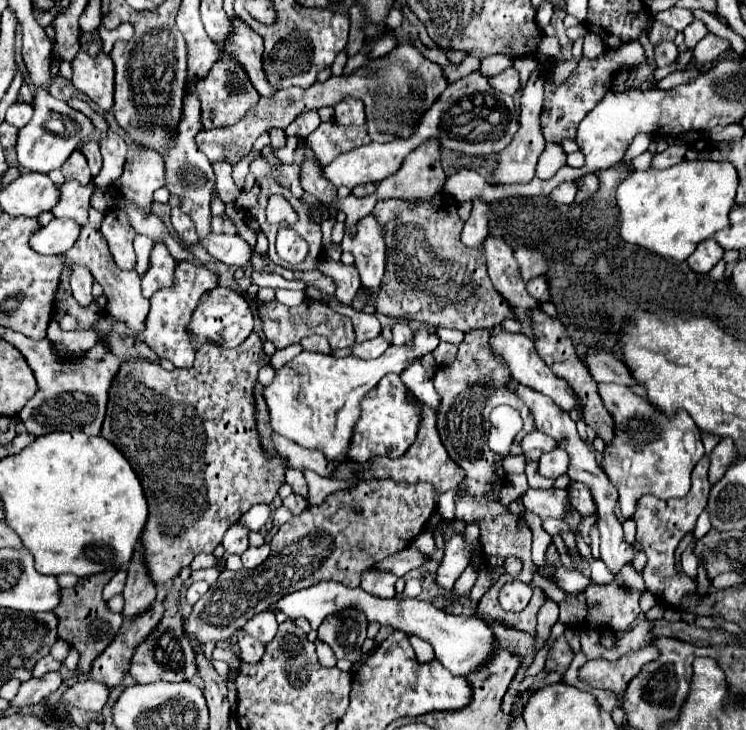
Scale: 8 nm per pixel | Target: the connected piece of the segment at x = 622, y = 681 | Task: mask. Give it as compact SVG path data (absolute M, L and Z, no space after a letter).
M643 647L629 655L623 655L617 661L607 659L589 659L579 669L579 679L591 681L593 687L609 689L615 693L623 693L627 683L639 673L639 669L657 657L655 647Z

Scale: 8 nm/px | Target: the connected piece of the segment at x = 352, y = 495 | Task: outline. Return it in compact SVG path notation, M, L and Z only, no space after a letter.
M371 479L363 481L359 487L343 489L329 495L321 505L307 507L301 515L295 515L289 523L281 525L273 535L273 551L269 559L257 569L239 569L239 571L223 571L219 579L211 585L211 589L193 605L191 615L183 621L183 633L189 641L197 641L199 645L207 643L225 643L229 641L253 615L267 611L281 597L295 593L299 589L307 589L321 581L337 581L347 587L359 587L361 573L369 569L375 561L399 553L415 541L415 537L425 529L427 519L435 511L435 493L433 485L427 483L395 483L389 479Z

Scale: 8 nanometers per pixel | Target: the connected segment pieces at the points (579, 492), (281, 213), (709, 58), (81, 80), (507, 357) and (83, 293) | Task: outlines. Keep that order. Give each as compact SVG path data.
M571 481L569 485L569 501L581 515L593 515L595 503L591 501L591 491L583 483Z
M275 195L273 197L273 211L269 211L269 223L283 223L283 221L289 221L289 225L295 223L297 213L295 213L295 209L291 209L291 203L285 197Z
M707 35L705 39L701 39L695 49L693 49L693 57L689 63L689 69L693 69L695 65L701 65L703 69L709 69L709 65L723 55L729 49L729 41L721 39L717 35Z
M81 49L75 59L71 61L73 65L73 85L83 91L91 101L95 101L103 111L109 111L114 104L114 64L109 55L99 51L97 55L89 55L85 49Z
M495 325L491 329L489 347L491 347L491 353L497 355L497 357L501 357L503 363L509 367L511 377L515 377L517 381L523 381L525 385L531 385L531 389L541 389L541 393L547 393L547 397L551 397L561 409L567 409L567 411L571 409L571 405L575 403L571 387L563 379L559 379L557 375L551 373L551 369L547 367L547 363L535 351L535 345L533 345L531 339L523 337L521 333L509 333L501 325Z
M65 259L65 265L73 265L73 275L71 275L71 291L73 291L73 297L75 301L81 305L81 307L87 307L91 305L95 299L91 295L91 283L93 283L93 275L89 273L87 267L83 265L75 265L71 261Z

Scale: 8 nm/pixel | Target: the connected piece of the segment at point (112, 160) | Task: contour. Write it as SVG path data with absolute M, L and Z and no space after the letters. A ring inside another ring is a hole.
M109 129L105 137L101 137L101 155L103 155L103 167L99 173L99 187L111 189L115 181L123 173L125 165L125 153L127 153L127 143L125 139Z

